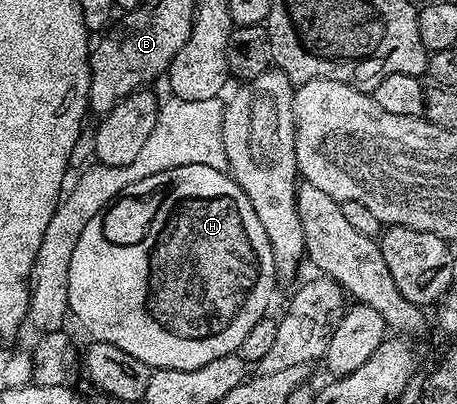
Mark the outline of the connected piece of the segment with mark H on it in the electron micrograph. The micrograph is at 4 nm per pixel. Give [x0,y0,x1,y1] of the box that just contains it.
[68,164,279,370]

